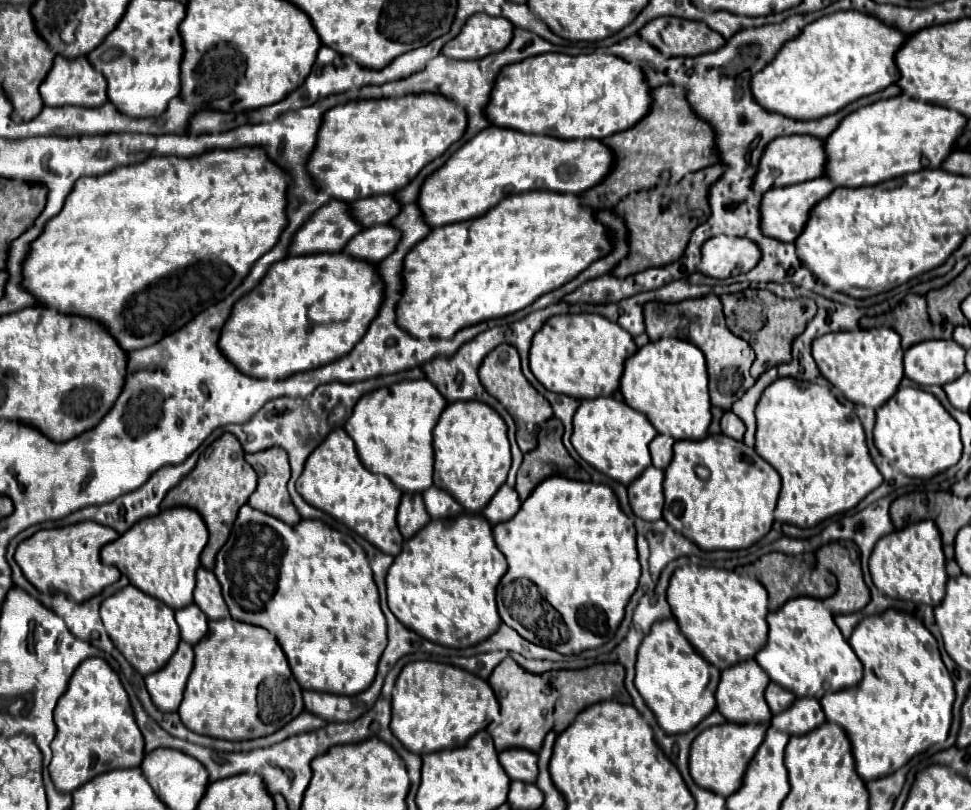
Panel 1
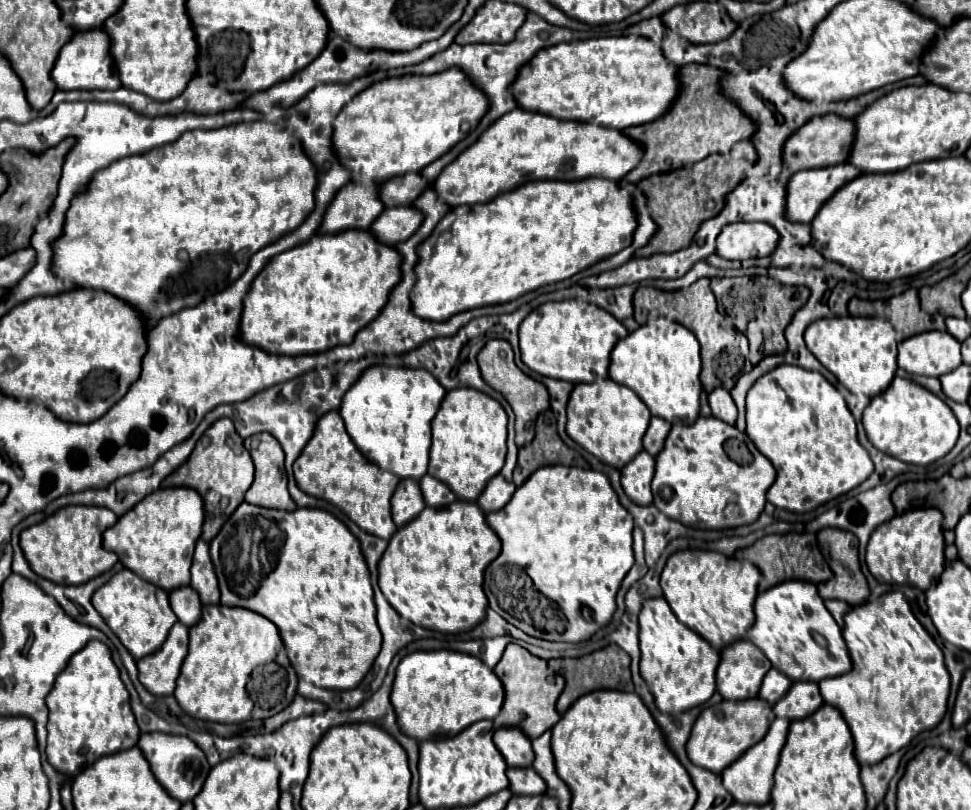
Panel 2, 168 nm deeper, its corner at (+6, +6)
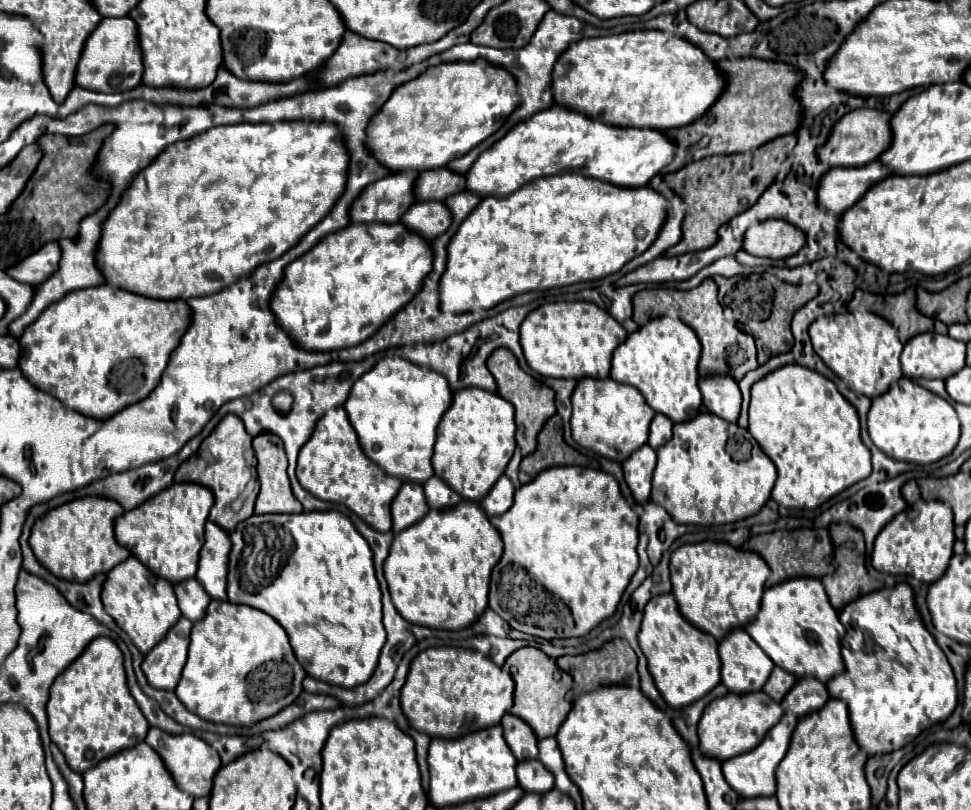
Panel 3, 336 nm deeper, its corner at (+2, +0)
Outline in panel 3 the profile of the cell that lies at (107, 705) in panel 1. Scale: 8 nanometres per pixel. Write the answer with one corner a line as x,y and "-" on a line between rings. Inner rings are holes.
107,637
93,639
83,655
55,679
47,715
51,741
61,749
67,765
77,773
85,773
103,759
139,745
149,729
147,719
127,689
123,653

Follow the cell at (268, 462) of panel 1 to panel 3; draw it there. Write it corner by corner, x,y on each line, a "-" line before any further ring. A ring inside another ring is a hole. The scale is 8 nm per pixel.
259,435
253,439
253,449
259,459
257,473
261,491
255,501
255,513
301,513
301,503
293,497
287,477
287,455
283,443
271,435

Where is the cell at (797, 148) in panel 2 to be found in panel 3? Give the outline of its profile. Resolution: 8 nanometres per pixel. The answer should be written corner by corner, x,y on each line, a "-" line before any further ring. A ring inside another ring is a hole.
855,109
843,115
831,129
827,141
817,151
817,159
831,167
861,167
875,161
891,143
889,131
889,113
881,113
875,109

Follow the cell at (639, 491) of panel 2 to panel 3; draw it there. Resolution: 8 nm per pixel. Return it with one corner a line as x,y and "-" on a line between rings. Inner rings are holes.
643,445
627,463
623,463
625,481
639,503
647,503
651,497
651,477
655,469
655,451
649,445

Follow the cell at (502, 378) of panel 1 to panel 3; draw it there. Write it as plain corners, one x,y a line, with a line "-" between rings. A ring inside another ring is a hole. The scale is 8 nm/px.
499,347
495,349
489,359
487,359
487,369
491,371
491,375
495,377
497,383
497,391
503,399
507,399
513,407
515,407
515,423
517,423
517,445
521,449
521,455
529,455
535,451
537,447
537,433
541,431
543,423
555,415
555,393
551,387
543,387
541,381
535,381
531,375
527,375
519,363
517,357
513,355
513,351
-
535,421
535,423
533,423

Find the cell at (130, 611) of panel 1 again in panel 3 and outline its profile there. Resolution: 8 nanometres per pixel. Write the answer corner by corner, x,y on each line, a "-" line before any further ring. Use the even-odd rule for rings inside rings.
129,557
119,567
115,567
111,573
107,573
107,579
101,591
101,601
103,601
105,611
129,635
133,645
143,655
147,655
181,617
181,611
177,607
177,599
173,593
173,585
153,575
135,557

